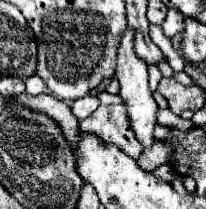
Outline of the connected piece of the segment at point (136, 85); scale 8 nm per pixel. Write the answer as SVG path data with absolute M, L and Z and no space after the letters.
M127 26L127 30L125 30L123 36L121 36L121 44L119 44L115 78L117 78L119 84L121 84L119 96L123 98L125 108L127 108L127 112L129 112L131 128L135 130L139 142L141 142L145 148L149 148L149 146L155 142L153 128L157 126L157 124L155 124L155 114L157 114L159 106L157 106L157 102L153 100L153 96L151 96L151 92L149 92L149 86L147 86L147 64L135 54L135 50L133 50L133 40L135 40L135 34L131 34L131 26Z

